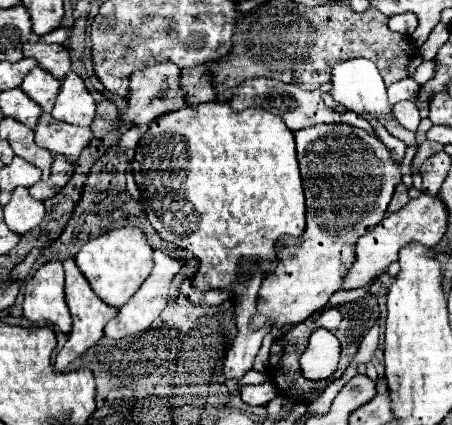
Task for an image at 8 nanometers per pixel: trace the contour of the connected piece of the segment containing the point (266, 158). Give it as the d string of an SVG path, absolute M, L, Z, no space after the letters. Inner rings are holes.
M229 102L199 104L195 108L185 106L179 112L167 112L167 116L159 116L155 124L149 124L149 130L137 144L131 172L141 194L139 202L157 234L171 244L191 250L199 258L201 266L193 278L193 288L227 288L233 292L239 334L227 352L223 374L225 378L243 378L253 368L261 340L269 332L267 326L253 332L249 320L255 314L261 278L265 270L273 270L277 264L275 242L281 234L298 237L305 230L305 196L293 132L285 128L279 116L259 106L241 112L235 112Z

